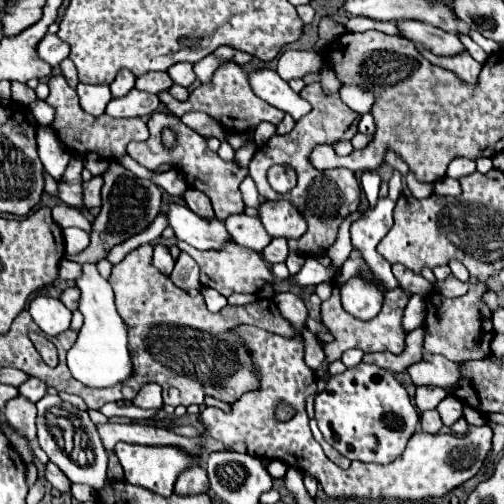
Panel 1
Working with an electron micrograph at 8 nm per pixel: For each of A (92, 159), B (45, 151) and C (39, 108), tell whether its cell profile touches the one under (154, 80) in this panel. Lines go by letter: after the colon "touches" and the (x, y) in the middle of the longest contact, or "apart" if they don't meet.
A: apart
B: apart
C: apart

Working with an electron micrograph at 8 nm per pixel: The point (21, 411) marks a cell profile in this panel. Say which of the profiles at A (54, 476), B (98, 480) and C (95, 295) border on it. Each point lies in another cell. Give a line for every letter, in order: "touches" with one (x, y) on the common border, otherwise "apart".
A: apart
B: touches (35, 422)
C: apart

